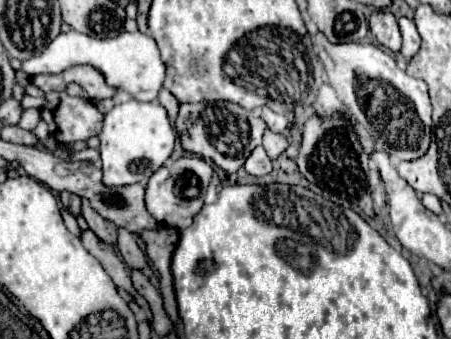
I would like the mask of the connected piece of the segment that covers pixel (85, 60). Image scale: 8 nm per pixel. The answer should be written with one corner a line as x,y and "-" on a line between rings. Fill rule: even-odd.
76,30
62,32
60,36
56,36
42,54
32,56
30,60
22,62
22,70
28,76
58,74
76,64
90,64
90,66
98,68
104,74
106,84
120,88
142,102
154,102
158,98
158,92
164,82
164,70
166,70
152,36
146,36
142,32
132,32
132,34
122,32
116,38
100,40
100,38
92,38
88,34
80,34

